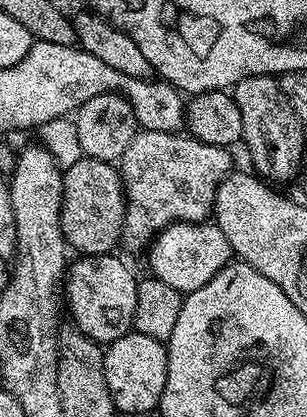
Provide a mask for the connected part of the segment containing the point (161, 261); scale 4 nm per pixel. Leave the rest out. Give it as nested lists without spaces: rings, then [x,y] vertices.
[[[212,220],[175,222],[173,226],[167,226],[152,239],[147,254],[149,273],[183,294],[192,293],[208,284],[234,258],[230,240],[222,236],[222,228],[218,228]]]

